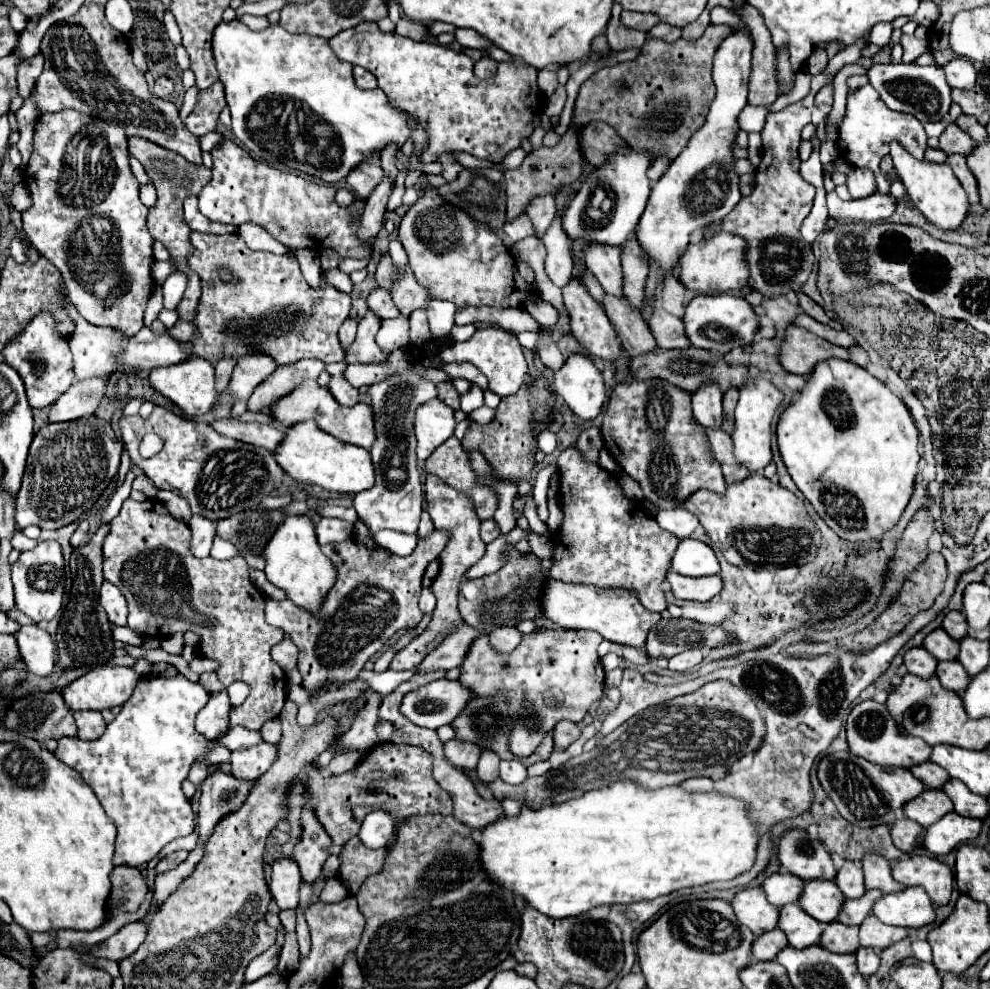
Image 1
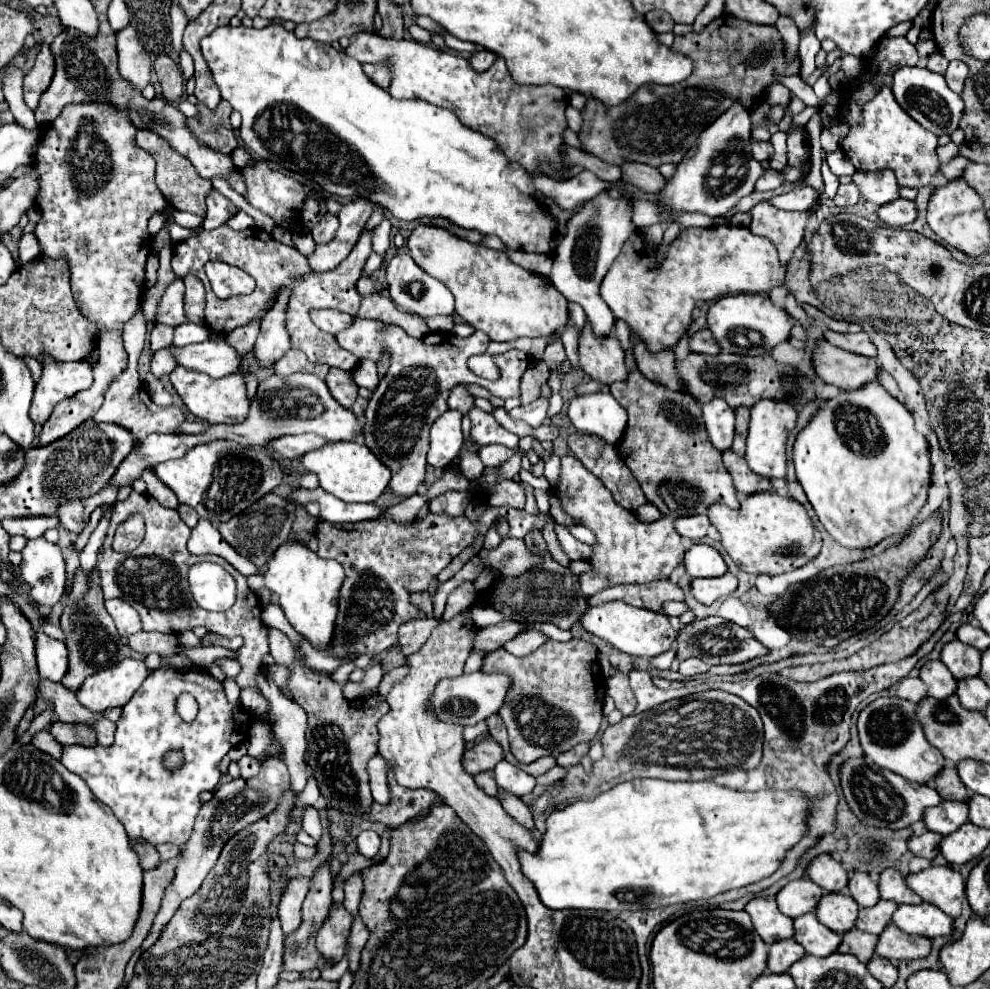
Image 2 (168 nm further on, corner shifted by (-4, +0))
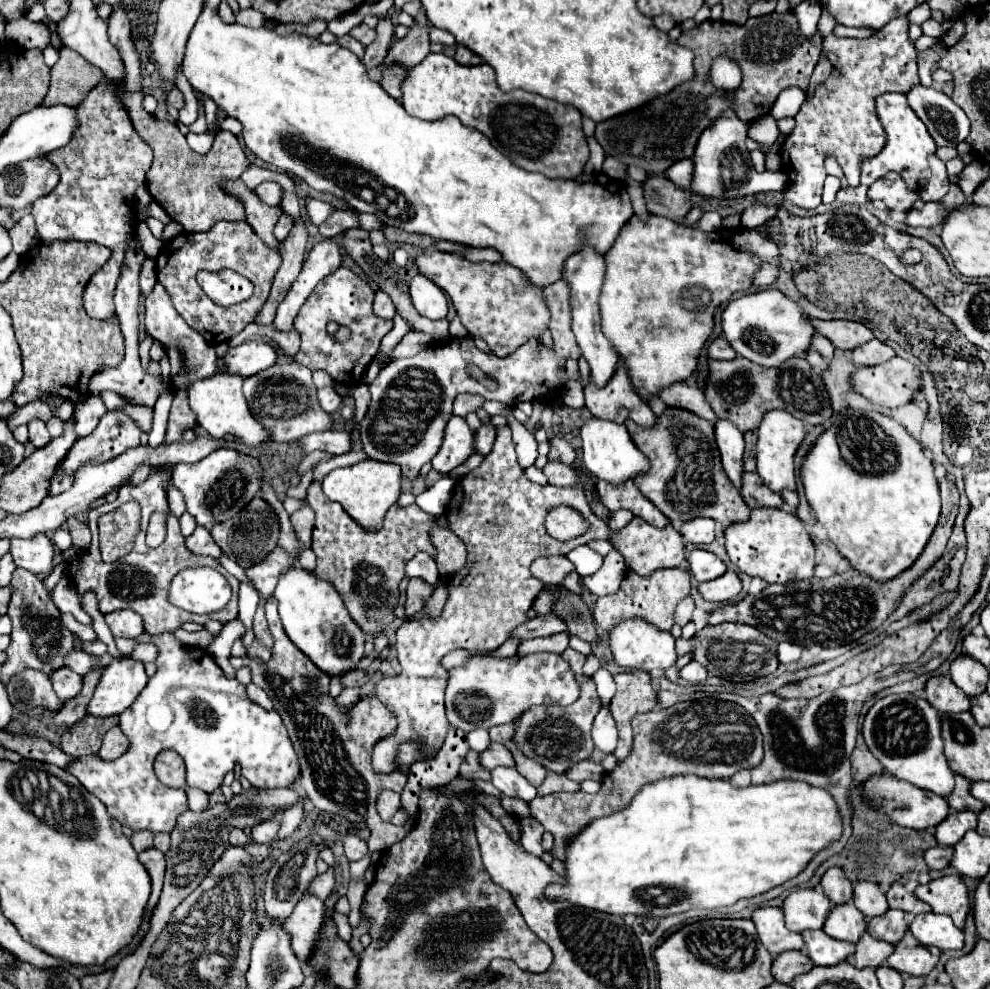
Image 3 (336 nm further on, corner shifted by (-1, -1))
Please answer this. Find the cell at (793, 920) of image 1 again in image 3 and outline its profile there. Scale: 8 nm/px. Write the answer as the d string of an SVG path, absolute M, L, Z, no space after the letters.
M806 930L802 932L802 938L804 938L804 952L816 966L834 966L854 952L854 944L834 940L826 936L826 932L822 930Z

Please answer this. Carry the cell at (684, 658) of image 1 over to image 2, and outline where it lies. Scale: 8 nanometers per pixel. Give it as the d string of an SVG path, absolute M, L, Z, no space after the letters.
M693 657L693 659L685 659L685 661L681 663L681 667L679 667L679 673L681 673L683 677L695 677L695 675L699 675L699 673L707 673L707 671L709 671L709 665L703 663L703 661L697 659L697 657Z

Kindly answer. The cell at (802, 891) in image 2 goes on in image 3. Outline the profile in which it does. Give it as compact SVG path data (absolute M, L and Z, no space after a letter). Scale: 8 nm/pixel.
M798 888L788 894L782 904L786 918L786 928L794 932L804 932L806 928L822 928L826 914L830 912L832 902L824 896L822 888Z

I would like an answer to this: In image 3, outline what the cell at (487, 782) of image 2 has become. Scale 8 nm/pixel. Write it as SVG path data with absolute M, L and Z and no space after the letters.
M474 750L466 754L466 760L460 766L460 776L468 780L490 780L490 772L478 764L478 754Z

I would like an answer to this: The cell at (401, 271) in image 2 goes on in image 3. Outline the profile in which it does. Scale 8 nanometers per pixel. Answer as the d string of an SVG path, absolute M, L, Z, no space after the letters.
M416 274L408 284L408 294L414 304L414 308L430 318L430 320L442 320L448 314L448 300L446 294L428 278L422 274Z

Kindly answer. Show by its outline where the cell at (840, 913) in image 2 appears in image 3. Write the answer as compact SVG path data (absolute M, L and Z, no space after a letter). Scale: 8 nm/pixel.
M844 902L832 908L822 930L836 940L856 942L866 932L866 918L852 902Z

